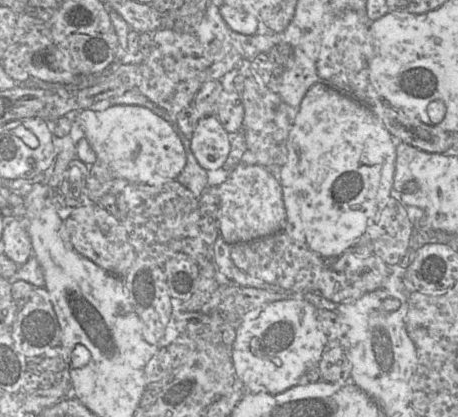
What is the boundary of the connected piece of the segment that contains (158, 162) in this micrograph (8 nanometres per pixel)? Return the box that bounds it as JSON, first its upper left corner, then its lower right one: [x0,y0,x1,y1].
[77,105,186,185]

